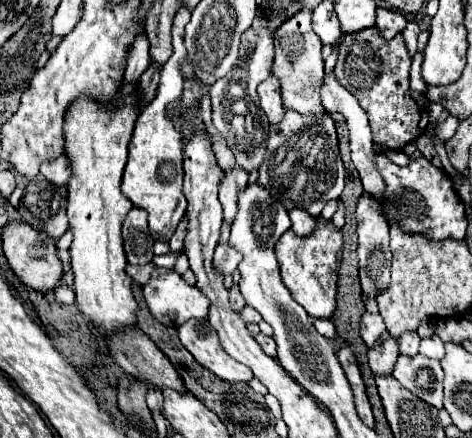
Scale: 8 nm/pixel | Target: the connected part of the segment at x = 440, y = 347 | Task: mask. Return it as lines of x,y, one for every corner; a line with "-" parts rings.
433,334
433,336
421,340
421,348
419,348
419,352
425,354
425,356
429,356
429,358
437,358
437,360
441,360
441,358
445,356
445,344
443,344
443,340
441,340
439,336

